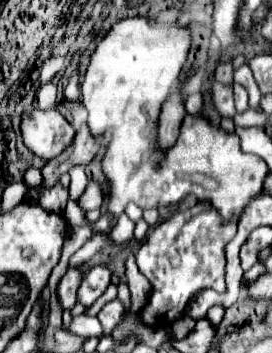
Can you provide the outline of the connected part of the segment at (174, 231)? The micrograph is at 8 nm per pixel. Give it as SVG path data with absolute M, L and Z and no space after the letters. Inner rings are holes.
M197 203L191 209L175 213L155 227L137 249L139 271L149 279L151 293L141 309L141 319L149 327L171 325L185 315L187 303L201 289L225 291L225 245L235 237L237 223L221 223L209 203Z

